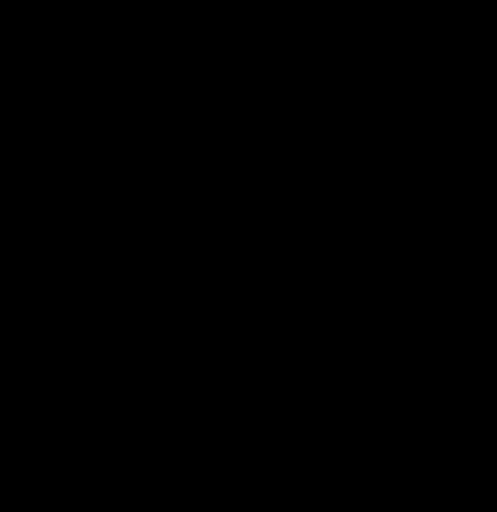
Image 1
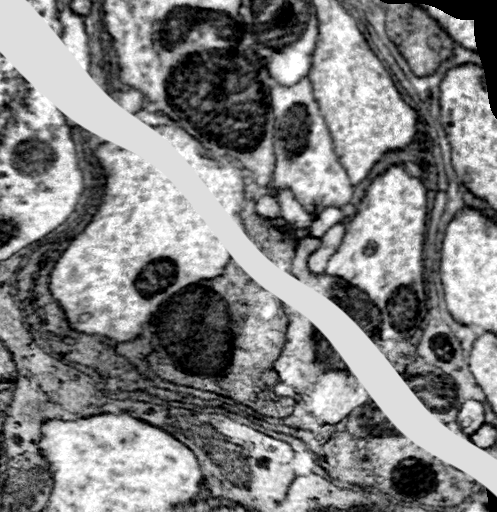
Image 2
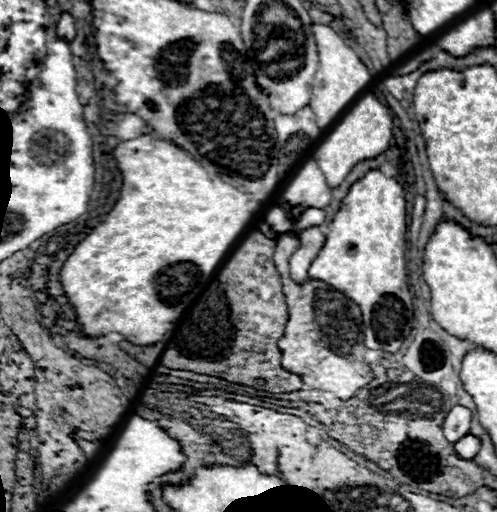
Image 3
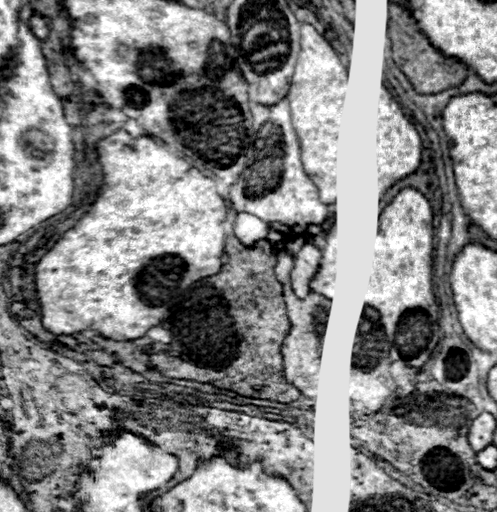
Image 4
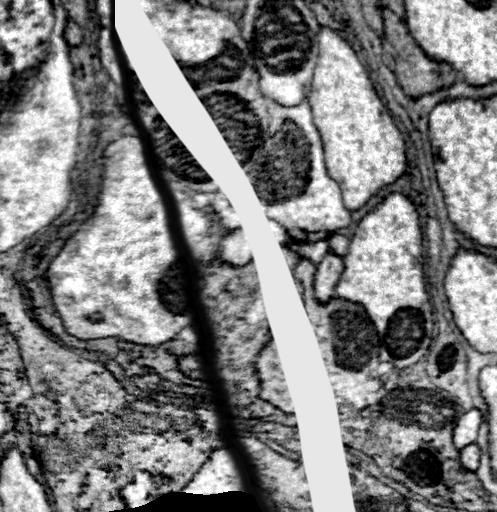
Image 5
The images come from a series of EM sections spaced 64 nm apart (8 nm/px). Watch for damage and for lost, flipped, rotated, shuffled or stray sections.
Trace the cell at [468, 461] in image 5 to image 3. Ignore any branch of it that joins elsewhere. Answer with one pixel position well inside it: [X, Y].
[470, 445]

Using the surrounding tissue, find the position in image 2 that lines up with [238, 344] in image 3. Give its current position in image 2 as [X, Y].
[238, 363]

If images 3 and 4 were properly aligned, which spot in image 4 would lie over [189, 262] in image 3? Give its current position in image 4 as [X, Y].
[171, 251]

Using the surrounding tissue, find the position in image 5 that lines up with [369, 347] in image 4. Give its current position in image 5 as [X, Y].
[359, 342]

